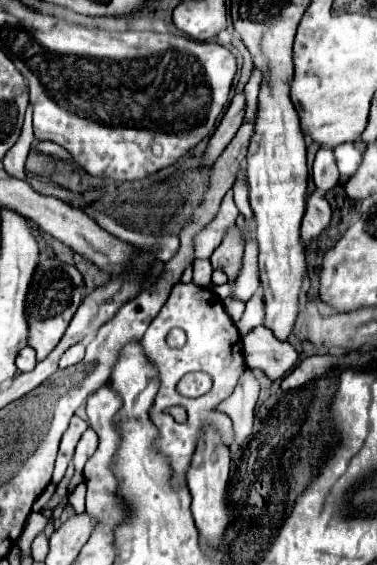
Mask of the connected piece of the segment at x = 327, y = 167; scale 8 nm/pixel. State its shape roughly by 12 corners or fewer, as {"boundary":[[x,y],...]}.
{"boundary":[[321,147],[313,161],[313,183],[327,193],[339,181],[333,151]]}

